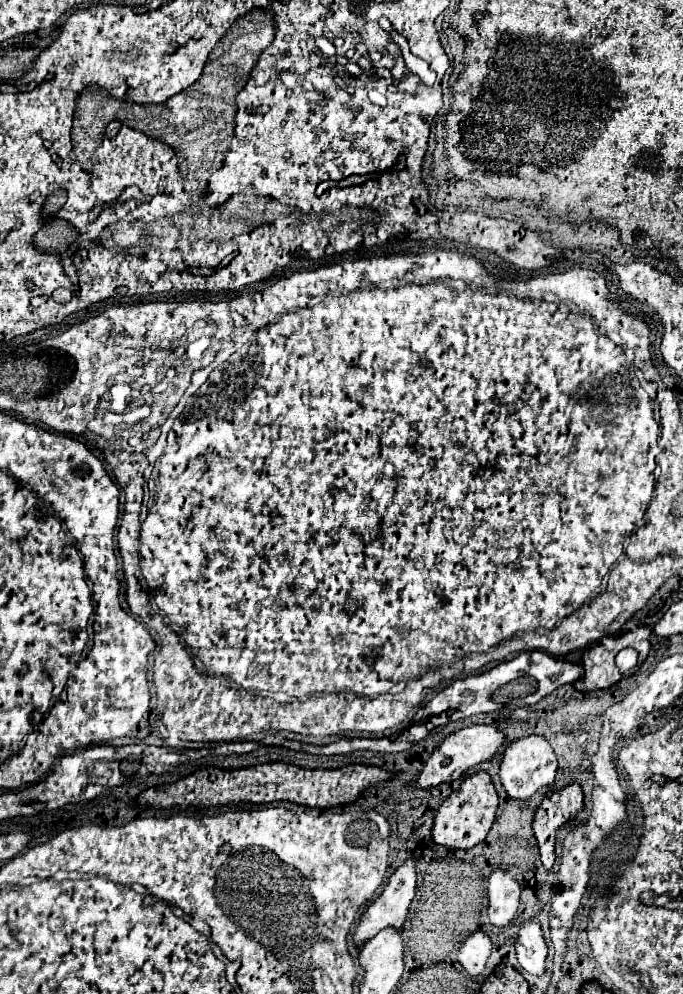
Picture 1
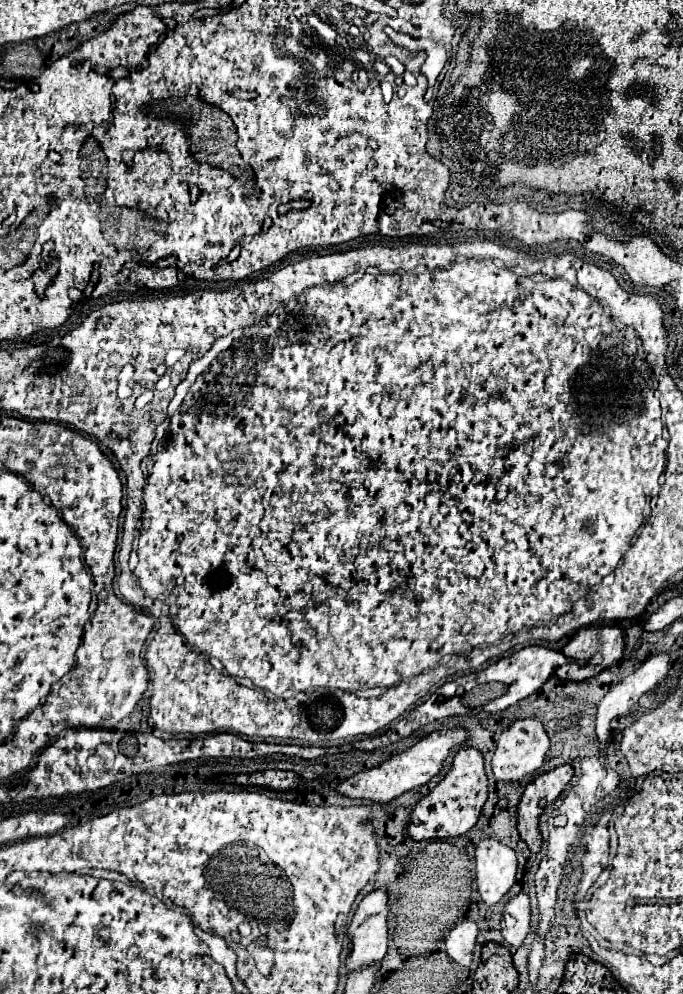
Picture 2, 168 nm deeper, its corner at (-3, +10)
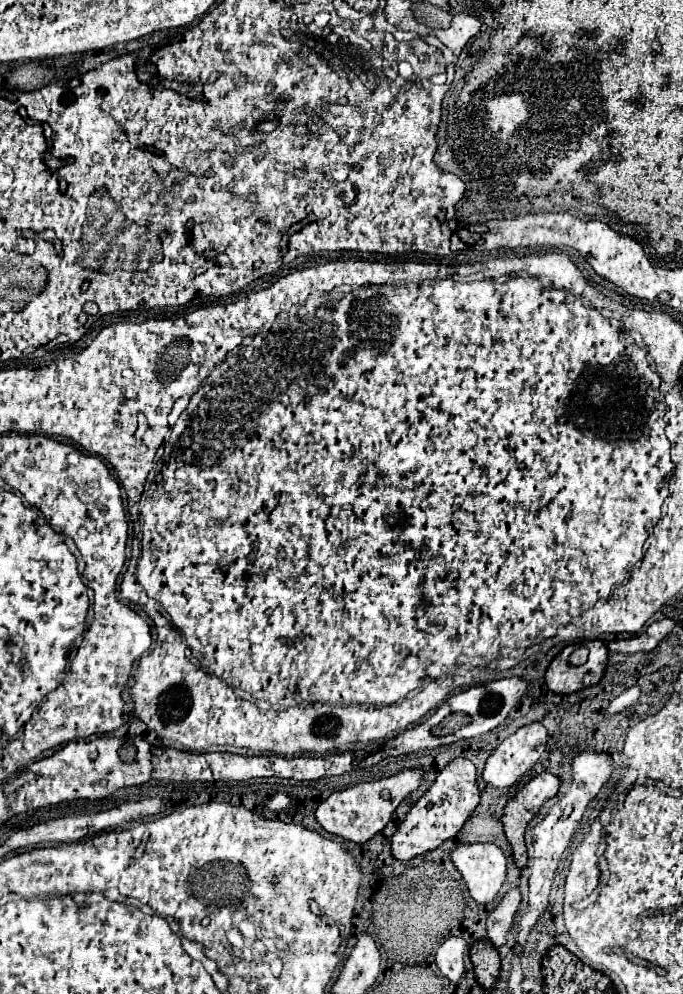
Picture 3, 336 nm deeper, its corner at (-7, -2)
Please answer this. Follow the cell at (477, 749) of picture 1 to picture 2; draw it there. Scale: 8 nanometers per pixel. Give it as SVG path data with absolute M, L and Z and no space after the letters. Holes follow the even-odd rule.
M447 730L447 732L433 732L425 738L421 738L415 746L403 750L401 754L385 760L383 764L371 768L371 770L363 770L351 778L341 780L335 790L341 796L347 798L361 798L361 800L371 800L371 802L379 802L379 804L387 804L393 798L401 796L407 790L419 788L423 784L427 784L435 774L439 774L445 758L463 744L463 740L467 738L467 730Z

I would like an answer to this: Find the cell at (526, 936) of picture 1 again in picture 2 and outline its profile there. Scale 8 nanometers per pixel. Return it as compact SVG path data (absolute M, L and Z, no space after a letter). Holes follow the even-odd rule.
M525 892L517 894L515 898L505 902L503 908L503 920L501 920L501 934L507 940L507 944L523 944L527 932L529 932L529 896Z

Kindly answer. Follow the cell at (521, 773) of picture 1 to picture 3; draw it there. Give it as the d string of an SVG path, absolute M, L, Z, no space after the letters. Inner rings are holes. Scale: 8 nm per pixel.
M533 722L519 728L513 736L505 738L489 756L483 770L483 780L495 788L513 786L537 764L545 752L545 744L547 730L543 724Z

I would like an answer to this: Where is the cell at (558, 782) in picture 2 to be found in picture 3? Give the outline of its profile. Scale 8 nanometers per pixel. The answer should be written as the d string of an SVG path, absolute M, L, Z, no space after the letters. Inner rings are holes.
M543 772L527 782L515 798L511 798L505 806L503 814L503 828L507 840L513 848L515 864L525 868L527 864L527 846L525 846L525 828L527 824L539 814L539 808L553 796L557 796L561 788L561 778L553 776L551 772Z

